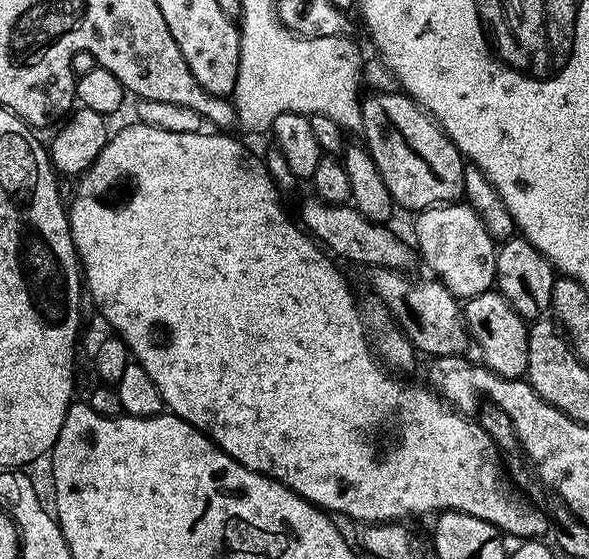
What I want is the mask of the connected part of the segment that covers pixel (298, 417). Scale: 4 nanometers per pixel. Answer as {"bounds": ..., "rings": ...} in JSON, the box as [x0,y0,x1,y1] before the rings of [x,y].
{"bounds":[67,121,551,541],"rings":[[[133,121],[118,135],[117,132],[110,134],[103,153],[99,153],[99,157],[95,157],[93,164],[80,176],[81,188],[74,193],[73,204],[70,202],[67,207],[69,232],[77,250],[84,290],[88,298],[89,295],[93,298],[102,317],[117,330],[114,332],[125,342],[130,356],[147,369],[147,377],[155,381],[166,408],[208,435],[221,450],[244,467],[290,487],[296,495],[302,495],[326,513],[338,511],[349,519],[362,519],[361,523],[368,525],[405,521],[408,515],[425,515],[428,511],[462,511],[495,525],[506,536],[518,535],[521,541],[544,536],[541,534],[551,527],[546,512],[541,512],[527,496],[520,495],[505,476],[504,469],[497,467],[498,447],[478,420],[468,419],[468,414],[454,409],[428,386],[412,387],[401,380],[404,378],[387,373],[365,335],[358,300],[355,295],[353,299],[353,291],[344,273],[312,235],[289,220],[283,204],[273,203],[279,198],[279,192],[264,162],[260,158],[255,159],[251,152],[245,152],[244,145],[232,139],[229,133],[205,134],[201,131],[167,133],[167,129],[155,129],[146,123]]]}

